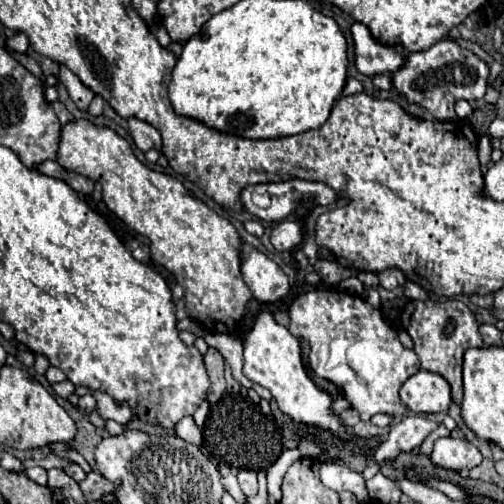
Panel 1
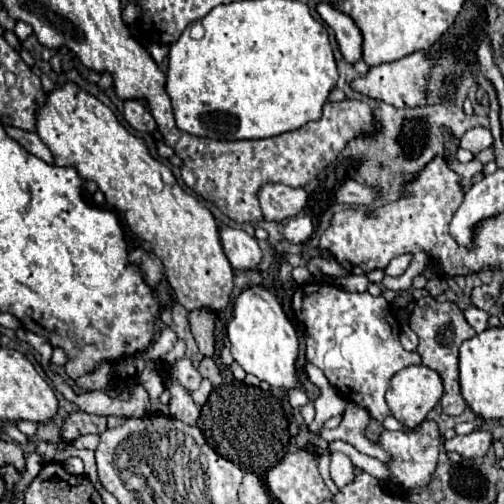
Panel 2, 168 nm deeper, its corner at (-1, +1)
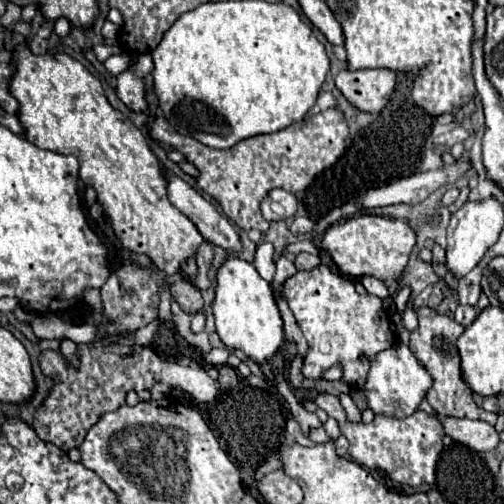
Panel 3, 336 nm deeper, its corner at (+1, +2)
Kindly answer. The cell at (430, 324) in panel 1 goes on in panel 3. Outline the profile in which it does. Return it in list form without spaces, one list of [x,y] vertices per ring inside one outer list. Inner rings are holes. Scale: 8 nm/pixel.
[[[428,307],[418,309],[418,329],[410,333],[410,349],[414,357],[424,365],[424,369],[432,375],[434,383],[426,393],[426,399],[430,407],[436,413],[442,415],[452,415],[452,417],[468,417],[468,419],[480,419],[488,421],[490,425],[496,423],[496,413],[488,413],[482,407],[478,407],[472,399],[472,389],[466,385],[462,377],[462,367],[460,367],[460,355],[456,347],[458,335],[464,331],[462,325],[458,325],[454,319],[434,313]]]

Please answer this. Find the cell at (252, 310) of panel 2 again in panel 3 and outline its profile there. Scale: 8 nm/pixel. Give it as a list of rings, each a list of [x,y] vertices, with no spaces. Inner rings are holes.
[[[228,255],[216,269],[216,295],[212,301],[216,333],[222,343],[232,349],[242,349],[254,363],[264,363],[284,343],[282,317],[278,313],[270,285],[258,275],[256,267],[236,255]]]

